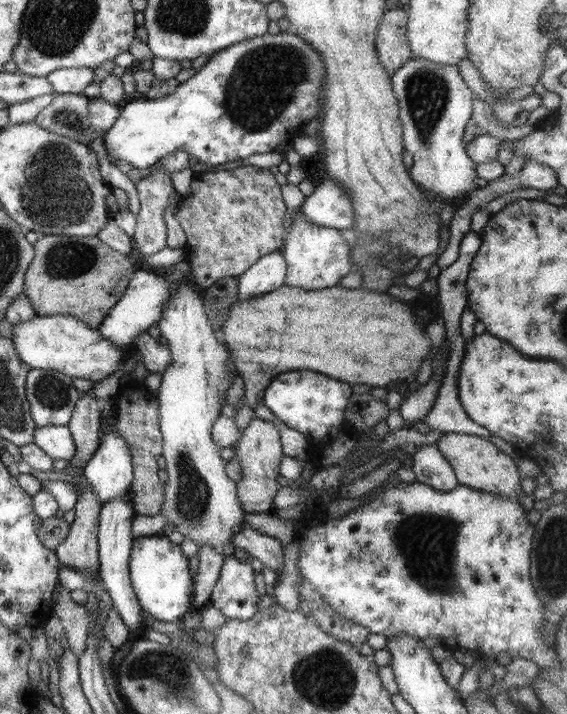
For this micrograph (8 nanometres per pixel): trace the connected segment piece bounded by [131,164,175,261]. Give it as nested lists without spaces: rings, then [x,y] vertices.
[[[158,164],[151,168],[147,180],[136,182],[135,186],[140,198],[140,213],[131,241],[136,256],[143,261],[145,256],[156,254],[167,246],[164,211],[168,207],[168,196],[175,189],[171,176]]]

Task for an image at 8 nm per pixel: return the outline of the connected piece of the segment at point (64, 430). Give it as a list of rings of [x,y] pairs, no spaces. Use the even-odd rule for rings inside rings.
[[[67,426],[40,427],[33,435],[33,443],[53,460],[68,462],[76,454],[76,445]]]

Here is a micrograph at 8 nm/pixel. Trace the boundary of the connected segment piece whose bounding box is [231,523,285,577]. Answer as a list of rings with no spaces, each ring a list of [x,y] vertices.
[[[242,523],[238,533],[231,538],[232,544],[245,550],[254,558],[259,558],[263,566],[274,570],[278,577],[283,573],[283,544],[272,535],[258,532],[248,523]]]

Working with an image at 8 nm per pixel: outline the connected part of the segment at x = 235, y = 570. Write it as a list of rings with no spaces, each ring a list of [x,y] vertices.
[[[234,555],[225,557],[217,583],[210,597],[210,606],[218,608],[231,620],[248,621],[254,617],[261,595],[256,587],[256,572],[247,562],[242,562]]]

